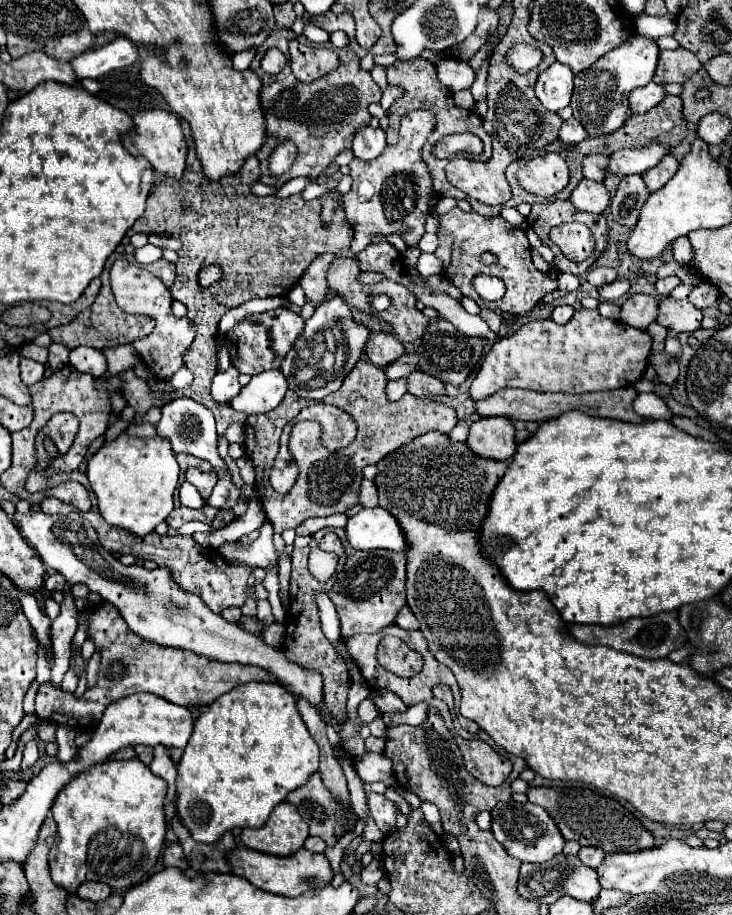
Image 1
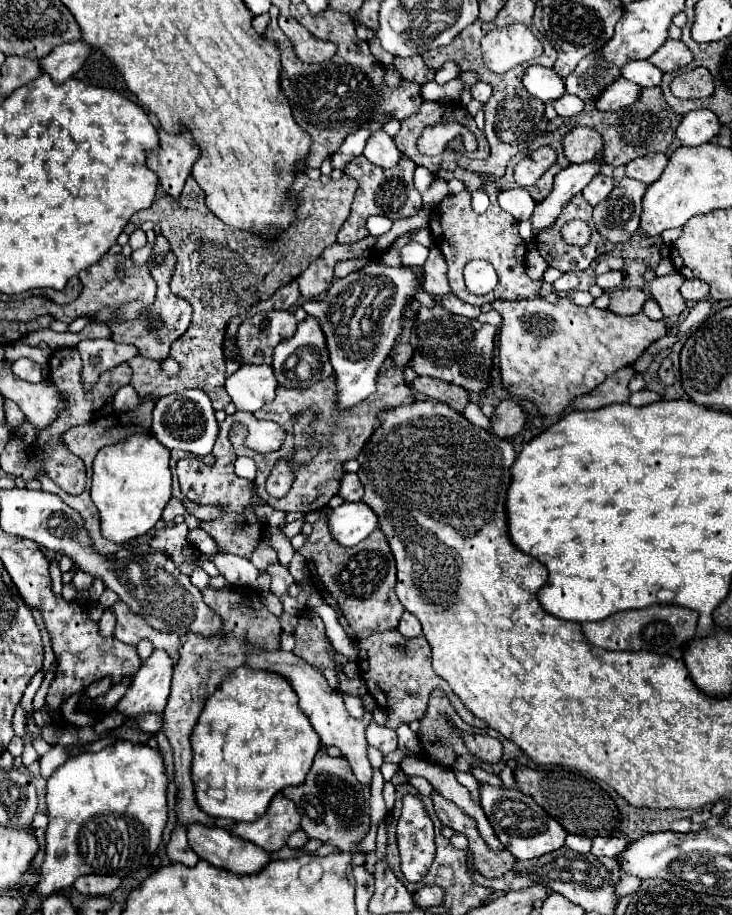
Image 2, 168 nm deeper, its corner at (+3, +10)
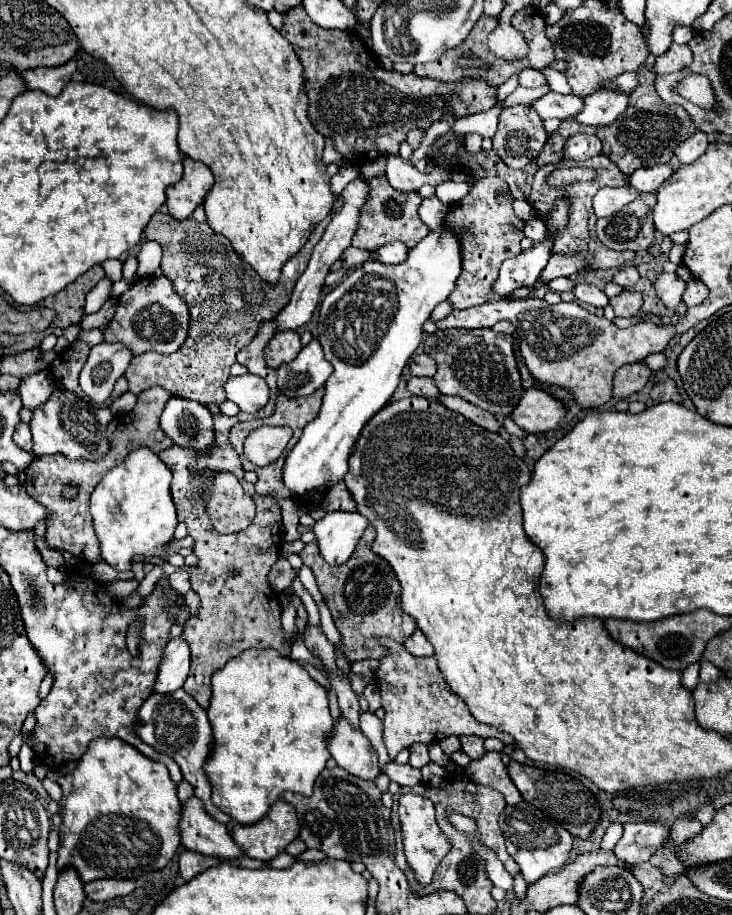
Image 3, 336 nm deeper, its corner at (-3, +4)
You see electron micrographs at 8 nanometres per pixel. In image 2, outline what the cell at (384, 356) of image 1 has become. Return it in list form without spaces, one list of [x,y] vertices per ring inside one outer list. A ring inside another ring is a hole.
[[[398,343],[394,347],[394,353],[390,353],[392,361],[398,365],[398,367],[408,367],[410,361],[412,361],[412,355],[414,355],[414,349],[410,343]]]

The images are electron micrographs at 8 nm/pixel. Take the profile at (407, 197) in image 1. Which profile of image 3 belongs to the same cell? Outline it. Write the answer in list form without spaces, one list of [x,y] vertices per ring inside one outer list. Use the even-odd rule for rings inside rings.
[[[384,175],[368,179],[368,203],[364,203],[364,211],[360,211],[360,223],[356,229],[356,235],[352,237],[352,247],[376,251],[384,243],[402,241],[406,247],[416,247],[420,239],[428,235],[428,227],[422,223],[418,215],[418,207],[422,203],[422,197],[418,191],[412,193],[400,193],[396,191]]]

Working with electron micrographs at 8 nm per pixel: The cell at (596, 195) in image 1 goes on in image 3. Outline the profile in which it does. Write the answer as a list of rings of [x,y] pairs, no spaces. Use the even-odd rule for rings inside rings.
[[[602,187],[594,195],[594,213],[596,217],[608,217],[616,211],[620,211],[626,203],[638,197],[638,191],[634,187]]]

